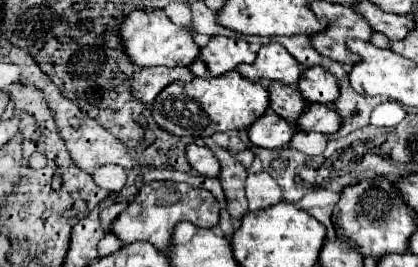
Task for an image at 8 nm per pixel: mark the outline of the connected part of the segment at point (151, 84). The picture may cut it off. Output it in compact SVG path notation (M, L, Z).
M153 66L153 68L141 68L139 72L135 72L133 76L133 94L143 102L149 104L155 100L155 96L171 82L181 80L181 82L189 82L193 80L195 74L191 74L191 70L187 66Z

